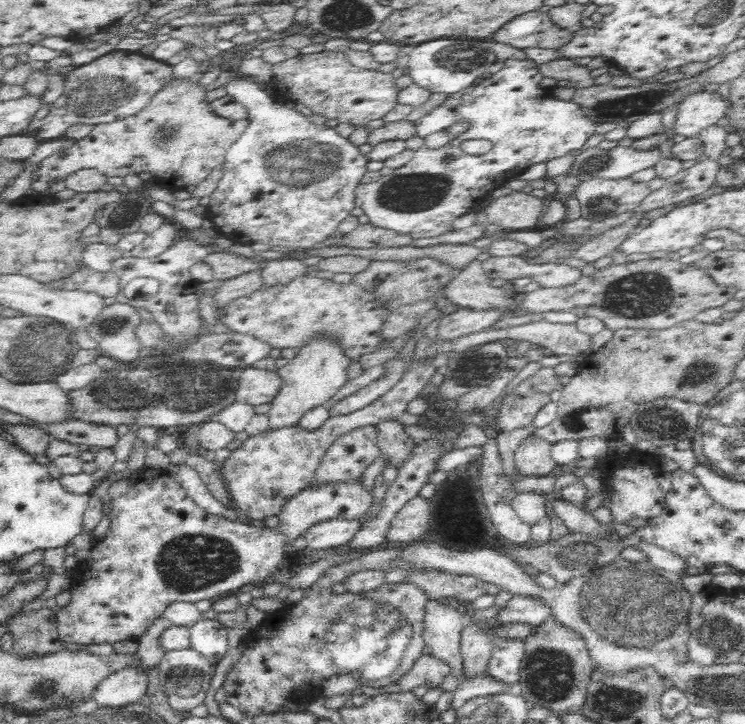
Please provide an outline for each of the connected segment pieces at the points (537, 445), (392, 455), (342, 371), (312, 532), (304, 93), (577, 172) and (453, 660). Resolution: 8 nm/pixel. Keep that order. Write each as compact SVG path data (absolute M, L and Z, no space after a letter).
M528 437L522 440L515 450L515 468L525 477L546 477L556 468L556 462L552 460L551 448L546 440Z
M396 419L380 422L375 428L377 429L377 444L382 458L386 460L386 467L394 466L399 469L409 457L416 442L406 435L403 425Z
M324 335L310 339L303 347L298 347L294 358L288 360L285 366L277 369L281 378L281 387L276 398L270 402L271 407L267 413L269 429L296 426L305 412L320 405L324 406L325 402L348 382L346 368L353 360L358 361L356 358L351 359L344 355L340 343L336 343Z
M334 517L312 524L304 531L303 536L310 550L338 549L354 538L361 525L359 519L346 520Z
M324 49L318 53L300 53L294 58L272 65L271 69L275 88L284 98L290 97L290 100L293 100L294 103L304 104L306 108L310 108L312 114L321 114L325 116L326 120L337 118L340 123L347 122L348 124L354 124L356 127L362 127L370 120L380 120L399 103L399 89L396 87L392 73L360 69L350 63L343 52L340 51L335 52Z
M616 146L612 150L595 147L580 153L575 157L569 174L576 176L581 182L592 178L604 180L629 178L634 172L652 168L662 160L662 152L658 149L642 152L632 149L632 146Z
M430 598L426 603L423 638L432 655L448 662L452 676L464 680L465 669L460 653L463 616L455 605Z

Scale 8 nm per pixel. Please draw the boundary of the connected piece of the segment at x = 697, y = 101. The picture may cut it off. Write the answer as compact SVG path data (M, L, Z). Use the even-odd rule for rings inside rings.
M702 90L696 94L688 94L682 103L678 104L676 122L673 132L686 139L699 135L705 128L716 125L725 116L728 106L717 92Z

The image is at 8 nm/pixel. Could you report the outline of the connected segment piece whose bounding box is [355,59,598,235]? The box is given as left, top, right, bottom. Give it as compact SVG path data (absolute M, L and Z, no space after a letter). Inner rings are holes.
M507 59L504 61L504 67L497 73L484 74L479 84L472 83L471 86L449 95L441 105L414 122L416 136L424 139L432 132L446 130L448 126L458 124L462 120L467 120L469 127L445 147L432 150L424 144L415 151L413 160L405 166L394 170L388 176L381 176L378 182L360 184L355 191L355 207L364 211L373 226L400 235L410 234L414 228L422 228L422 234L432 234L432 230L436 234L438 230L442 235L444 232L453 231L452 224L456 218L478 210L489 193L506 184L510 178L540 162L549 162L572 151L581 150L585 142L596 134L598 123L590 120L576 102L556 99L556 85L549 88L540 87L542 78L538 65L532 59ZM468 140L488 140L493 143L493 148L486 155L471 156L461 150L462 142Z

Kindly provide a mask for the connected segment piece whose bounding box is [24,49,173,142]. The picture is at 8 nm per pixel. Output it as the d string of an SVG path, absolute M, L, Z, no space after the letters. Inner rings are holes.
M128 49L111 51L88 64L77 66L66 73L61 97L51 106L49 113L43 119L33 119L24 133L38 142L53 141L64 137L66 130L70 126L74 126L74 124L106 124L107 122L134 116L150 102L150 99L158 90L171 81L172 74L173 67L168 66L166 62L154 59L152 56L132 52Z

